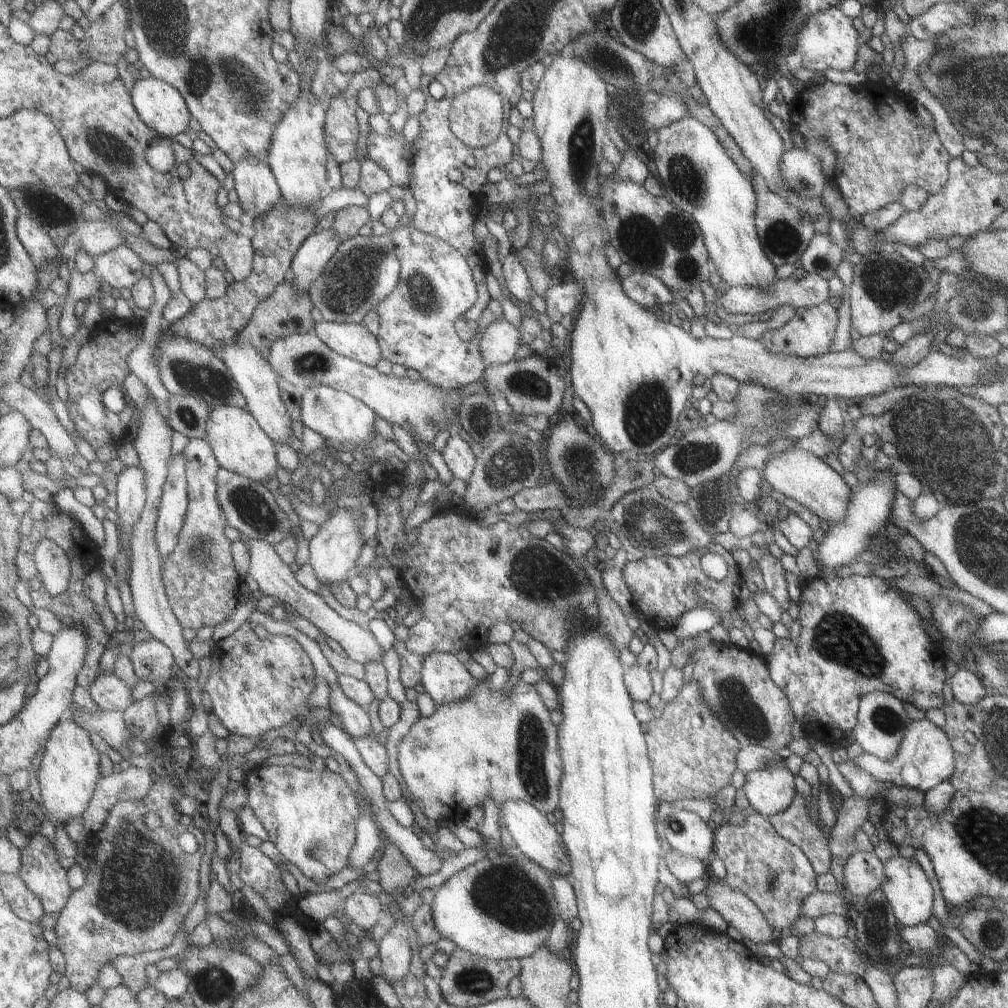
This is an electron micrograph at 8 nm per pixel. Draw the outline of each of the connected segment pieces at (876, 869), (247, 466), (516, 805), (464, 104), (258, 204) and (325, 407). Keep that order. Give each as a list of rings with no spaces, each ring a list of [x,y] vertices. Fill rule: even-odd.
[[[855,851],[843,864],[843,884],[847,892],[863,898],[883,883],[882,864],[870,852]]]
[[[231,404],[213,406],[207,422],[206,440],[214,450],[220,467],[245,476],[250,482],[269,482],[279,470],[274,440],[262,430],[255,416],[245,408]]]
[[[505,800],[498,805],[500,826],[505,828],[515,842],[516,850],[527,860],[537,864],[544,871],[567,875],[570,870],[570,858],[563,846],[562,836],[557,834],[554,825],[538,812],[529,802],[521,800]]]
[[[486,83],[479,84],[453,98],[449,116],[450,128],[455,137],[468,146],[487,146],[493,144],[505,132],[505,115],[506,109],[501,92],[493,86],[487,86]]]
[[[253,154],[243,156],[239,162],[235,162],[232,174],[234,176],[236,192],[239,194],[239,198],[241,198],[240,206],[243,212],[252,216],[253,219],[267,214],[281,198],[284,198],[278,180],[274,172],[271,171],[271,166],[268,162],[263,162],[261,158],[253,156]]]
[[[325,385],[313,386],[302,394],[302,421],[303,424],[315,430],[325,438],[334,439],[336,442],[347,445],[349,448],[356,448],[358,444],[369,443],[373,446],[375,438],[375,422],[377,414],[365,405],[365,402],[358,400],[347,392],[327,387]]]

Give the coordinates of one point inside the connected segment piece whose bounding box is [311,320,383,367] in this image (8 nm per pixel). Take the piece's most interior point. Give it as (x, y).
(352, 340)

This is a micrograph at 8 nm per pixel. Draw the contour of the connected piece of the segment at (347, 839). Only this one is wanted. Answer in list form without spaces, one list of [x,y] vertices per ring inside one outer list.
[[[260,764],[246,772],[244,782],[249,792],[247,805],[267,831],[268,841],[305,877],[327,882],[349,865],[361,808],[341,772]]]

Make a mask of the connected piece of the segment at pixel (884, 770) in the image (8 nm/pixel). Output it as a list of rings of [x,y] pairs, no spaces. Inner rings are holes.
[[[927,719],[909,720],[903,732],[897,754],[891,760],[882,760],[861,752],[852,762],[859,770],[879,783],[891,782],[897,787],[915,788],[926,794],[935,784],[948,780],[953,773],[953,756],[945,732]]]

